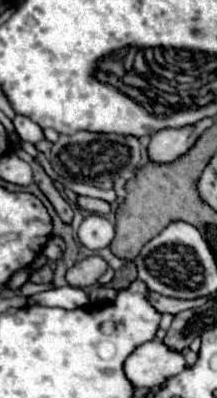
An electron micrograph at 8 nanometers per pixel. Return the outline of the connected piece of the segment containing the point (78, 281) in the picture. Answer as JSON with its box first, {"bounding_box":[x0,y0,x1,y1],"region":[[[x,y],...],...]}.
{"bounding_box":[67,257,107,289],"region":[[[87,257],[79,263],[75,263],[75,267],[71,267],[67,271],[67,283],[71,287],[79,287],[85,289],[89,285],[95,285],[97,279],[107,271],[107,263],[99,257]]]}

